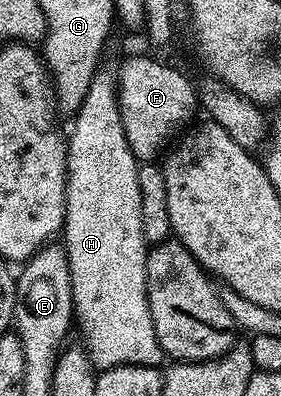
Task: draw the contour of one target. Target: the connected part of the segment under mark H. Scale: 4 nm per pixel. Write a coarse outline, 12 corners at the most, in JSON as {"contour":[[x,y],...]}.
{"contour":[[114,70],[67,140],[61,246],[91,366],[159,367]]}

